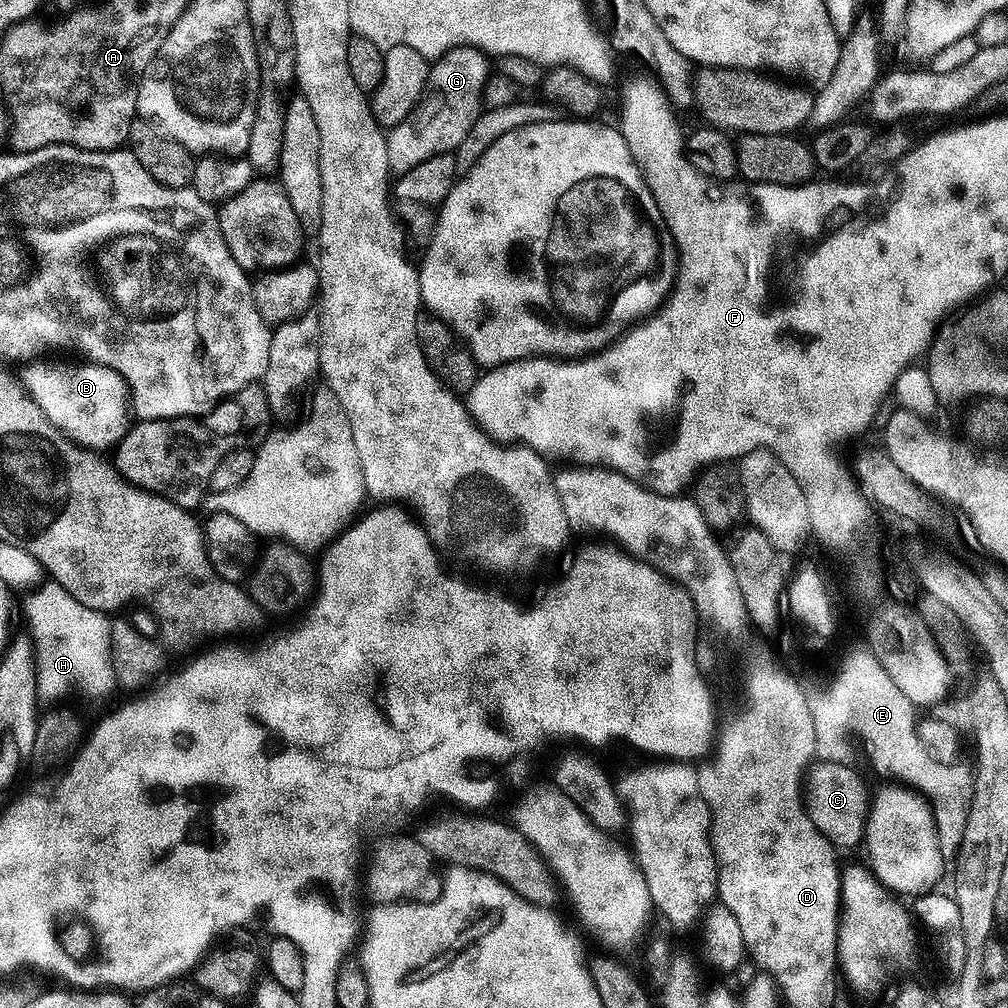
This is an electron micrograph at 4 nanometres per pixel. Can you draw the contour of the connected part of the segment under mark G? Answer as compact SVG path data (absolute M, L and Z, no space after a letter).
M470 46L451 48L450 51L439 57L428 69L428 81L424 87L424 94L414 106L412 113L402 122L398 122L394 127L387 129L386 158L388 159L389 173L401 176L406 174L406 170L414 170L414 166L418 166L418 162L426 162L426 158L430 158L434 154L455 153L456 148L480 116L484 87L489 75L489 57L479 48L471 48Z

